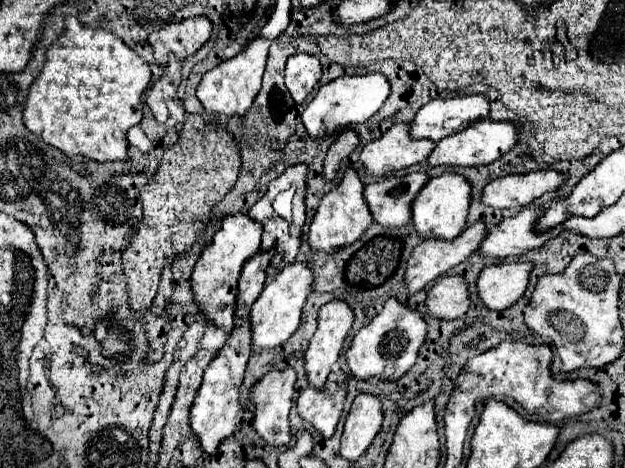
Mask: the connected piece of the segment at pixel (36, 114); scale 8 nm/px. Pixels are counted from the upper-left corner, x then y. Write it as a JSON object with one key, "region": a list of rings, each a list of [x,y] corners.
{"region":[[[64,17],[64,33],[56,37],[48,47],[46,65],[30,85],[26,107],[22,111],[24,125],[44,143],[60,149],[66,157],[84,155],[94,161],[126,159],[126,131],[142,119],[140,95],[146,89],[148,81],[148,63],[128,45],[124,45],[122,39],[110,31],[84,25],[76,17]]]}

